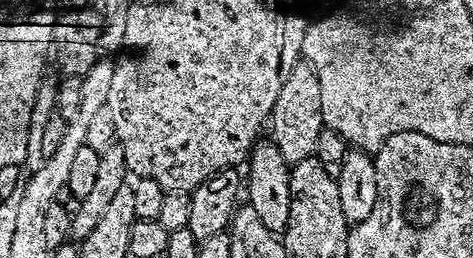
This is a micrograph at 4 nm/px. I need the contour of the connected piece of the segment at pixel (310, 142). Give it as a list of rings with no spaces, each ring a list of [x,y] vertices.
[[[298,60],[290,70],[288,67],[284,71],[279,88],[279,100],[275,100],[275,108],[271,115],[272,126],[271,141],[279,148],[285,162],[292,164],[316,155],[319,132],[325,129],[325,121],[323,100],[319,92],[319,76],[311,63]]]

